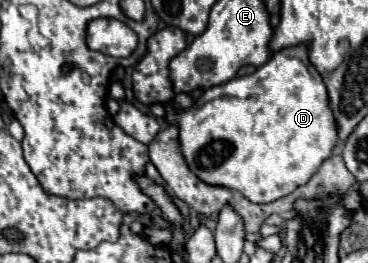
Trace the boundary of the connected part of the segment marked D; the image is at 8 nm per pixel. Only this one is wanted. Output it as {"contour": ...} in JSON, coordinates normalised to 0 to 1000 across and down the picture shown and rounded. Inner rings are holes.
{"contour":[[[821,163],[739,202],[723,247],[701,255],[685,285],[641,293],[609,323],[560,338],[505,422],[473,414],[467,392],[451,399],[451,460],[484,475],[495,582],[511,635],[549,688],[641,719],[685,772],[739,772],[826,703],[837,673],[848,673],[848,658],[859,658],[859,643],[870,643],[870,627],[902,589],[918,544],[918,475],[880,300],[842,240],[837,186],[842,179]]]}

